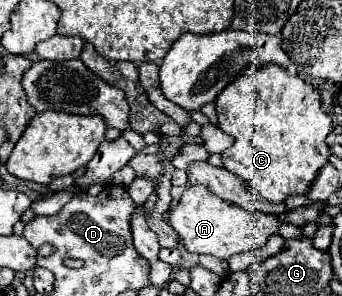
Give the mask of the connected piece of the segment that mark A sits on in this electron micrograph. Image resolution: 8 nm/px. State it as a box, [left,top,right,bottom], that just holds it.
[169,186,281,260]

